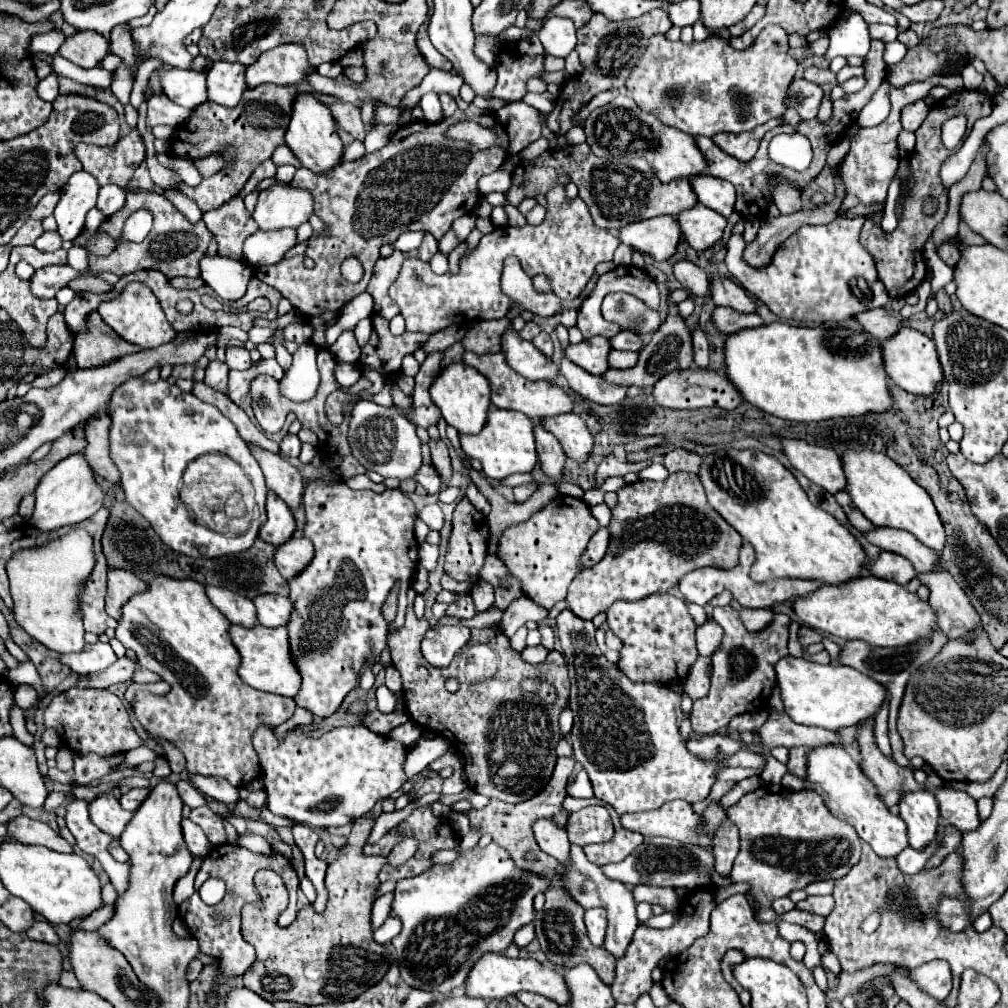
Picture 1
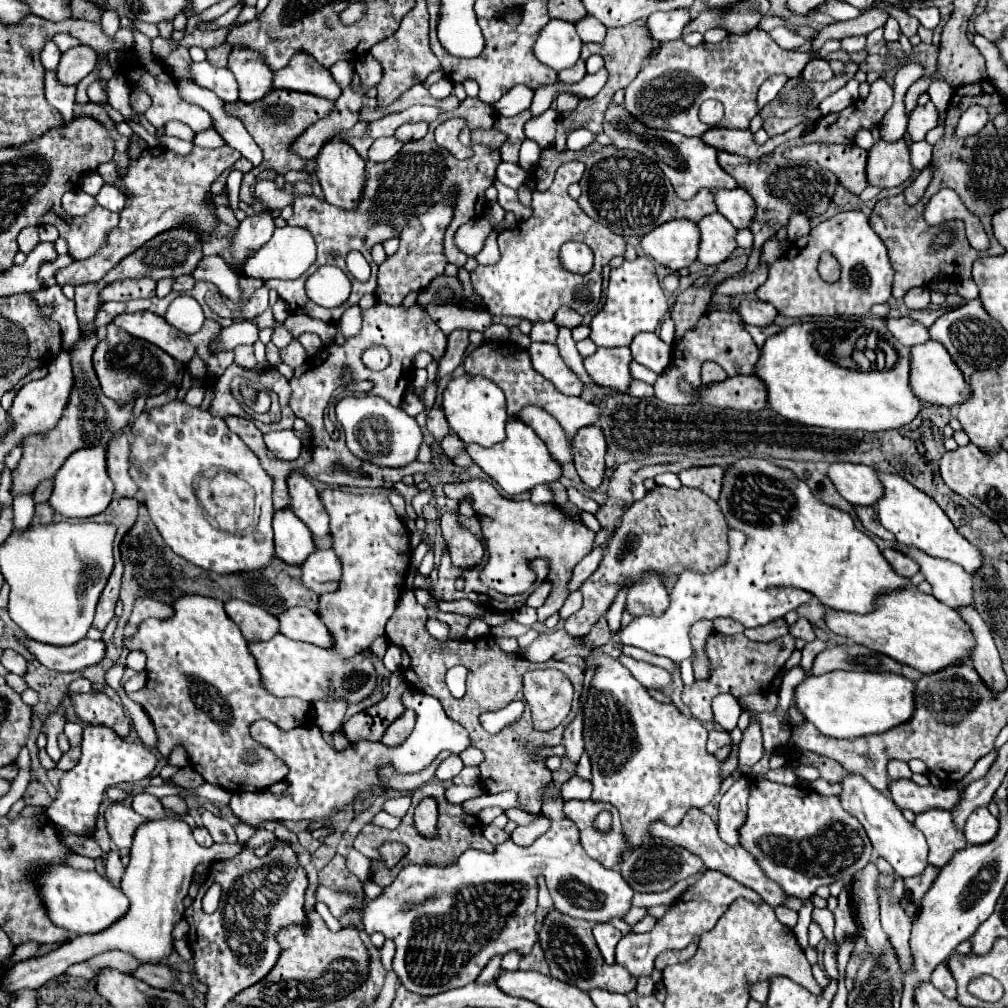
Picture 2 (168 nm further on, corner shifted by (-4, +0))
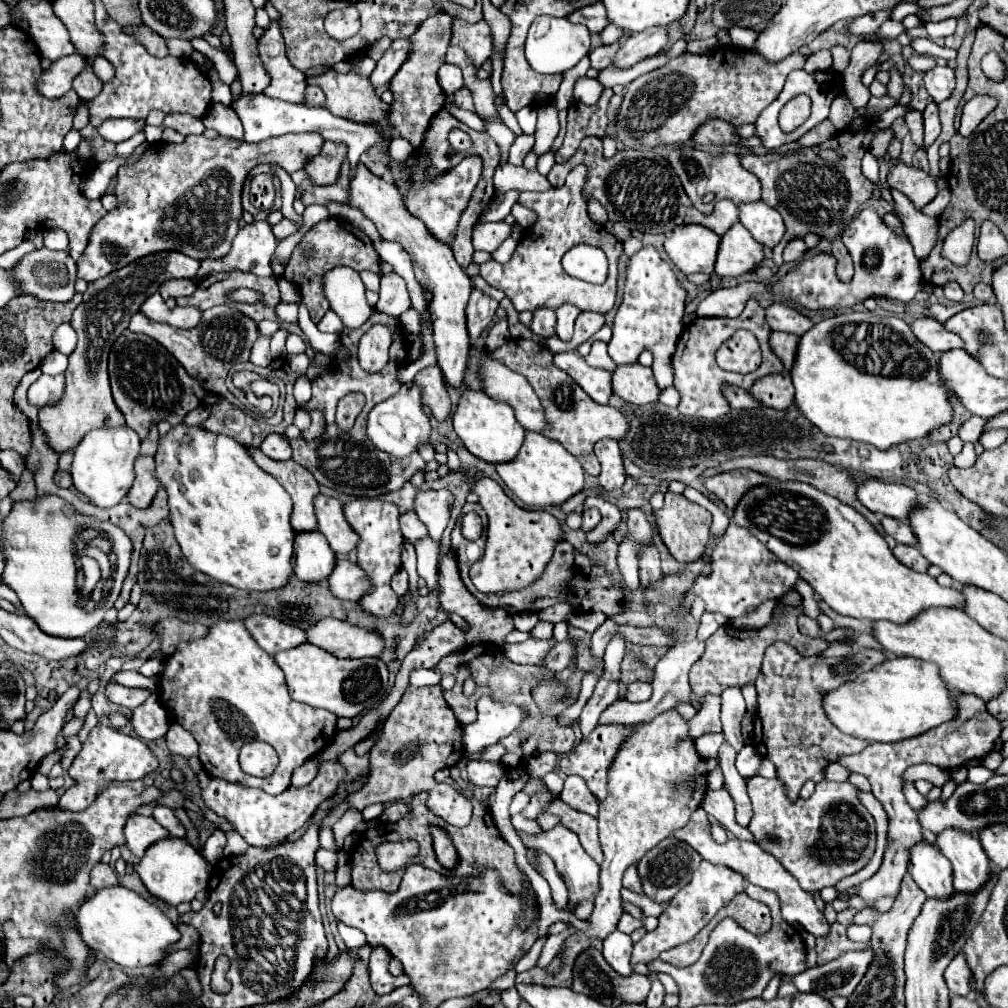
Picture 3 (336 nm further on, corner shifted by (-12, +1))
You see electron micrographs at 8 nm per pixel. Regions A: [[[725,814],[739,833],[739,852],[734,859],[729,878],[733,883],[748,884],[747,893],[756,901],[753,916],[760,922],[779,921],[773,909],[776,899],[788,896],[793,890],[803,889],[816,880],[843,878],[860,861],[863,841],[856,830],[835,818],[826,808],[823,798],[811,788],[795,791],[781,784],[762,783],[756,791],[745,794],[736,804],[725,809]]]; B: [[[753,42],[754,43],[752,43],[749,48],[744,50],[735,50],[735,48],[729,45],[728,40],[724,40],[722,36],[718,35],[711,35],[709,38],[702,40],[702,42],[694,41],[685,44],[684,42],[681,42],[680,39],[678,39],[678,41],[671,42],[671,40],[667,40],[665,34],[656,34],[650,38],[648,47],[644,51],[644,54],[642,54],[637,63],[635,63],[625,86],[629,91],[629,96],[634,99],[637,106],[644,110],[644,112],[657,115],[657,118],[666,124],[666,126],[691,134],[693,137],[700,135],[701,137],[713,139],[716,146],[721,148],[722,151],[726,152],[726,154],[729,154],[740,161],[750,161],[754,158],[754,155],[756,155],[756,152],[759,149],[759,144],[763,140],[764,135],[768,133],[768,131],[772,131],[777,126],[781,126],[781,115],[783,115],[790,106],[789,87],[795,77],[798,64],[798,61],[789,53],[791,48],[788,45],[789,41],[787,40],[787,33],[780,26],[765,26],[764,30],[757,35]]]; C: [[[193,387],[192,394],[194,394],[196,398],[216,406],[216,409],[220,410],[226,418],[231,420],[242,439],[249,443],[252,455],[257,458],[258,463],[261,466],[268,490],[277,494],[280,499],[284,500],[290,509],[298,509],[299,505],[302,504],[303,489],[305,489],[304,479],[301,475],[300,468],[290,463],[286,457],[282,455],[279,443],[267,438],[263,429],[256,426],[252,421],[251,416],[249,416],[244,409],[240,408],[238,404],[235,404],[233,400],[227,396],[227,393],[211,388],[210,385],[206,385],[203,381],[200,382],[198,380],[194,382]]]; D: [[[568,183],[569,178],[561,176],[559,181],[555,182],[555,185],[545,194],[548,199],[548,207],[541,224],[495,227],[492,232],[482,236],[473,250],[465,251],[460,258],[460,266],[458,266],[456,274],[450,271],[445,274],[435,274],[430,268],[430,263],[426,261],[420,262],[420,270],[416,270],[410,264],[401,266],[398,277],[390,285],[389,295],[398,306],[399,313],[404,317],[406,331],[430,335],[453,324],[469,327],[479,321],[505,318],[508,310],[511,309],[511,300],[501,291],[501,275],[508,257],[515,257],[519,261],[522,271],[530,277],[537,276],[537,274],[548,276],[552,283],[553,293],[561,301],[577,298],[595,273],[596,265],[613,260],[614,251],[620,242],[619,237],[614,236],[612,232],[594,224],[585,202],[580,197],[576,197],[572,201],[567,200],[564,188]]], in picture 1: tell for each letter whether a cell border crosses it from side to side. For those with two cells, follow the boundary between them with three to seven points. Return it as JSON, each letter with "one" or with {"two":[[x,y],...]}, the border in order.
{"A":"one","B":{"two":[[780,117],[771,117],[750,131],[720,132],[713,139]]},"C":{"two":[[249,443],[252,442],[270,451],[279,452]]},"D":"one"}

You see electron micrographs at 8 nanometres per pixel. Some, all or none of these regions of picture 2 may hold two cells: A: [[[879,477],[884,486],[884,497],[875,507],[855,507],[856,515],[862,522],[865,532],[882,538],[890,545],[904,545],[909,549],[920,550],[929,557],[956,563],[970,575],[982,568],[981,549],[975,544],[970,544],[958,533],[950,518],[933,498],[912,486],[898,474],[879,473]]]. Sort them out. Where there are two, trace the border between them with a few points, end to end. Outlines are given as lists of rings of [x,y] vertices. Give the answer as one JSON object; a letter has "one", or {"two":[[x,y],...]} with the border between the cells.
{"A":{"two":[[875,507],[879,521],[894,536],[896,543]]}}

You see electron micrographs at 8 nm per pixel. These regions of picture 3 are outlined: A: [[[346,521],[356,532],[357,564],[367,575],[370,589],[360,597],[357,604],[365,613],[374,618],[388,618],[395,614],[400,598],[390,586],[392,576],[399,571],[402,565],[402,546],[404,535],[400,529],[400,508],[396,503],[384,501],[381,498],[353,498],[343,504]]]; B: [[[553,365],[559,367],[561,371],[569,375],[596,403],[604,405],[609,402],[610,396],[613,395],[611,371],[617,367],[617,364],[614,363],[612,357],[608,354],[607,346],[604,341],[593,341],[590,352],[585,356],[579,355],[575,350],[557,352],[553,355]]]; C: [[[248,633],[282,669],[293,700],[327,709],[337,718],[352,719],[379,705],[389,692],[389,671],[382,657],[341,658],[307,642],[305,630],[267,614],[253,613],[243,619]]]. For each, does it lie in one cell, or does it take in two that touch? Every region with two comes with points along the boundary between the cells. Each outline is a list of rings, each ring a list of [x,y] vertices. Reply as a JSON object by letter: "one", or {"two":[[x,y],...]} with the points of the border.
{"A":"one","B":{"two":[[585,356],[584,359],[592,366],[604,368],[610,372]]},"C":{"two":[[306,642],[292,648],[285,648],[272,655]]}}

